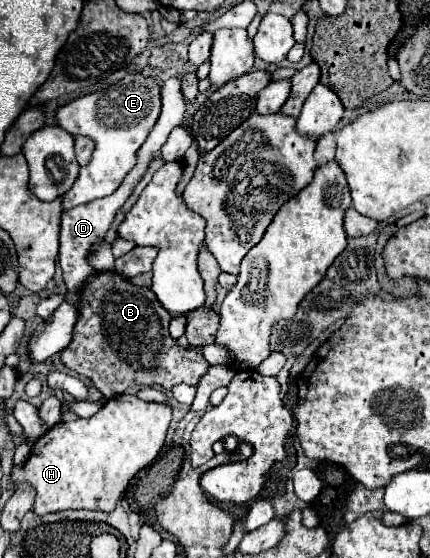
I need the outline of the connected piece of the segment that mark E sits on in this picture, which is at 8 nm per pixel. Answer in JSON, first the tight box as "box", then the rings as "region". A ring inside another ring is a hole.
{"box":[57,72,161,208],"region":[[[139,72],[127,74],[115,86],[81,96],[57,112],[57,122],[73,136],[89,136],[95,142],[93,158],[81,168],[75,184],[63,196],[63,208],[85,204],[95,198],[109,196],[119,188],[123,176],[135,166],[135,152],[141,148],[143,140],[155,126],[161,112],[161,84],[155,78],[143,76]]]}

